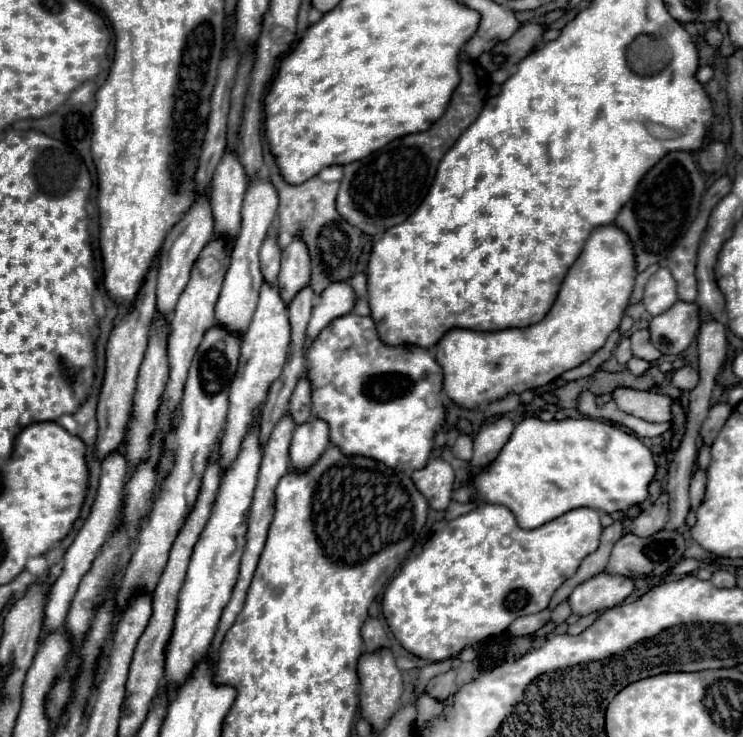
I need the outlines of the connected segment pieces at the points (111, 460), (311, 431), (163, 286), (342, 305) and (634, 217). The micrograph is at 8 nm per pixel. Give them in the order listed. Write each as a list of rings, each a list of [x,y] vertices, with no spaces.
[[[123,443],[117,451],[109,453],[105,459],[103,459],[103,467],[101,467],[101,479],[99,479],[99,489],[97,489],[97,499],[91,507],[91,515],[87,517],[87,521],[83,523],[81,531],[77,533],[75,541],[71,543],[71,547],[67,549],[65,557],[63,557],[63,569],[59,573],[59,577],[51,583],[49,587],[49,593],[47,593],[47,603],[45,603],[45,609],[43,609],[43,631],[39,635],[39,643],[51,633],[51,631],[59,631],[63,627],[63,621],[67,617],[67,611],[69,611],[69,605],[75,597],[75,591],[79,587],[79,581],[83,579],[83,575],[89,571],[93,559],[99,555],[103,543],[107,541],[109,533],[111,533],[111,527],[115,527],[115,519],[119,515],[119,507],[121,507],[121,497],[123,497],[123,485],[125,485],[125,479],[127,479],[127,471],[129,471],[129,461],[123,453]]]
[[[311,419],[309,423],[297,425],[293,433],[293,441],[289,447],[291,467],[311,467],[319,455],[329,447],[329,427],[321,419]]]
[[[199,197],[193,203],[193,207],[187,211],[187,215],[183,215],[183,219],[175,223],[175,227],[167,233],[165,243],[161,247],[161,265],[159,265],[159,279],[157,279],[157,313],[163,315],[165,321],[171,319],[177,299],[189,281],[191,267],[199,257],[201,249],[211,241],[211,237],[213,237],[213,215],[211,215],[209,197]]]
[[[345,281],[331,283],[331,287],[327,287],[317,299],[317,305],[313,309],[313,317],[307,327],[307,337],[315,339],[319,335],[319,331],[323,327],[327,327],[333,319],[347,315],[355,307],[355,301],[357,301],[357,297],[355,297],[349,283],[345,283]]]
[[[687,151],[665,155],[643,177],[635,193],[637,201],[629,201],[615,219],[615,225],[627,233],[633,245],[637,273],[669,257],[671,253],[669,249],[673,249],[681,241],[687,227],[693,223],[701,203],[703,189],[705,189],[703,175]]]

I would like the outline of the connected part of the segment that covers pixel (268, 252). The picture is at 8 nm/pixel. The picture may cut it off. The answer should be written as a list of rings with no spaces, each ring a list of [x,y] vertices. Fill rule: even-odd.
[[[271,235],[263,241],[261,245],[261,271],[263,271],[263,279],[265,283],[275,283],[277,281],[277,273],[279,273],[279,261],[281,261],[281,251],[277,247],[277,239]]]

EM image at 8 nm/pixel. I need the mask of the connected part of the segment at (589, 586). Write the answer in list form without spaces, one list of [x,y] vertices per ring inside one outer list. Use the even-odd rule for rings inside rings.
[[[601,571],[595,579],[587,579],[573,589],[569,603],[573,613],[603,613],[609,607],[615,607],[625,601],[633,591],[633,579],[623,575],[611,575]]]

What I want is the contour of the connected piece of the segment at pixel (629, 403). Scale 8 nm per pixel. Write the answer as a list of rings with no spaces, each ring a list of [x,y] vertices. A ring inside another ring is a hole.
[[[617,389],[613,399],[617,401],[619,409],[649,423],[665,423],[671,419],[671,399],[667,395],[653,391]]]

